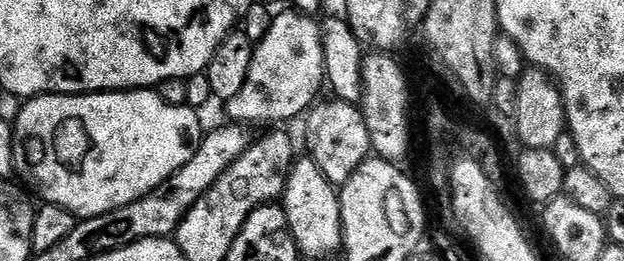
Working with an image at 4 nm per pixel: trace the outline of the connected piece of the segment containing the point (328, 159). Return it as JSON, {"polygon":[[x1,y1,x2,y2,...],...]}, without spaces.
{"polygon":[[329,101,315,105,305,115,306,146,310,149,307,150,308,157,318,165,326,179,335,184,344,184,371,157,372,151,361,109,353,102]]}

